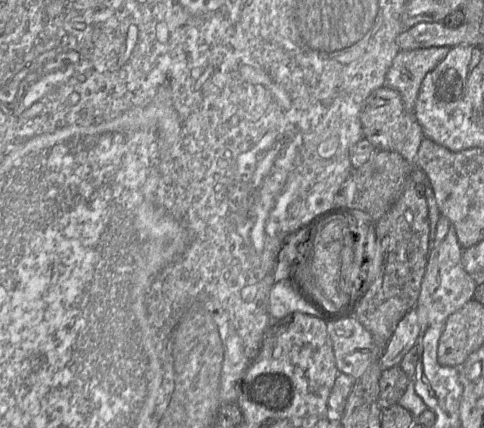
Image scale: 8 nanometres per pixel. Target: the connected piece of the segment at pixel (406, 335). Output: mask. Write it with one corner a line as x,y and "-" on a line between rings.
415,308
398,323
380,357
382,370
399,366
406,353
415,346
420,327

